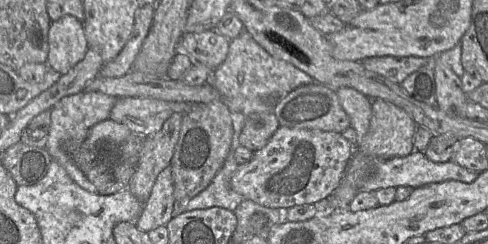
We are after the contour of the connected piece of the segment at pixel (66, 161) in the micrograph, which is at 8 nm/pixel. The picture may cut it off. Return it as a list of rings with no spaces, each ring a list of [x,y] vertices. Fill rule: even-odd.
[[[81,91],[77,94],[62,98],[51,109],[51,123],[45,149],[50,154],[52,160],[58,162],[76,184],[90,193],[96,193],[94,184],[92,184],[84,173],[75,165],[71,156],[63,150],[62,144],[65,140],[71,140],[82,144],[87,138],[91,127],[98,122],[109,119],[110,112],[117,99],[117,97],[99,92]]]

